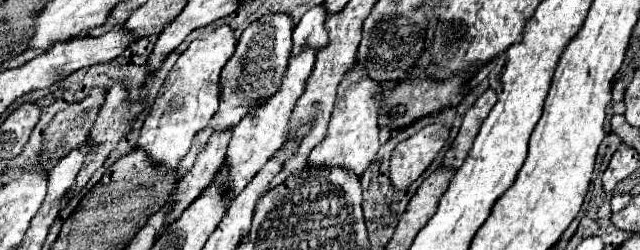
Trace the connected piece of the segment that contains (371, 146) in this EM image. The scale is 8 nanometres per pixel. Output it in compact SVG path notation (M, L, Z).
M355 63L351 73L339 85L335 109L331 115L331 123L325 139L311 151L307 159L307 167L341 167L361 177L365 169L371 165L379 151L379 83L373 79L365 79L363 65Z

